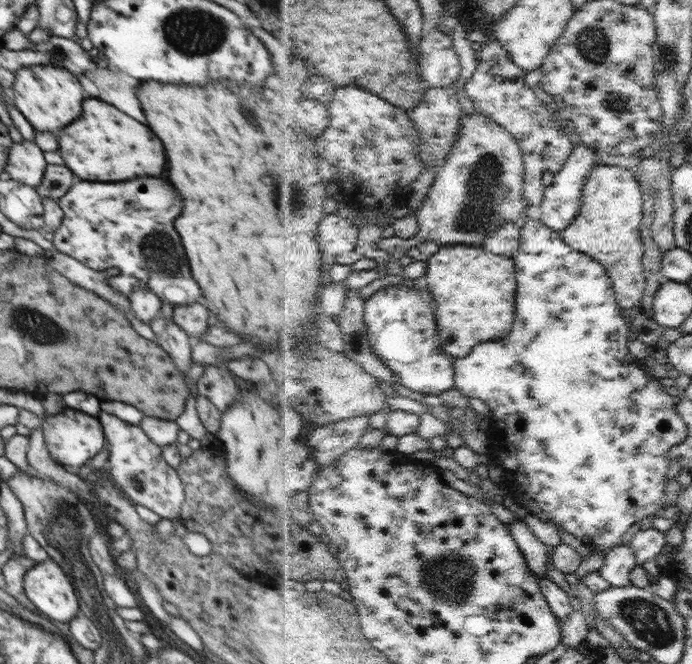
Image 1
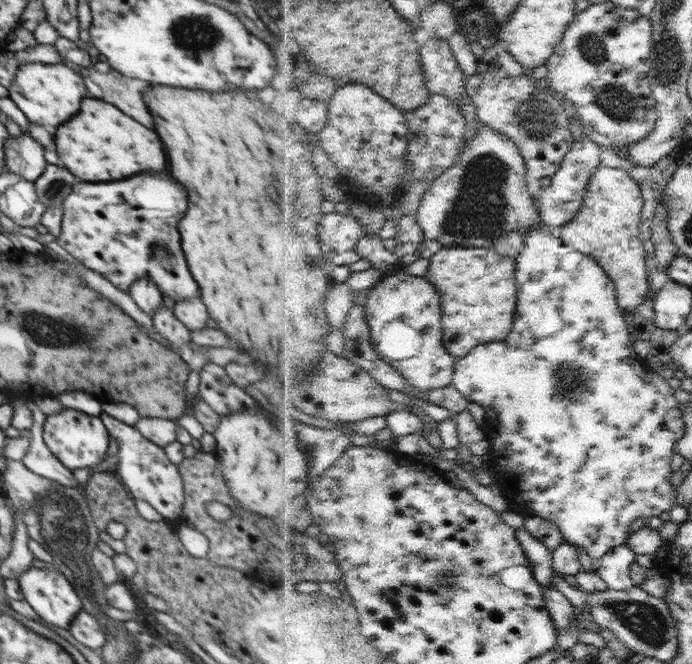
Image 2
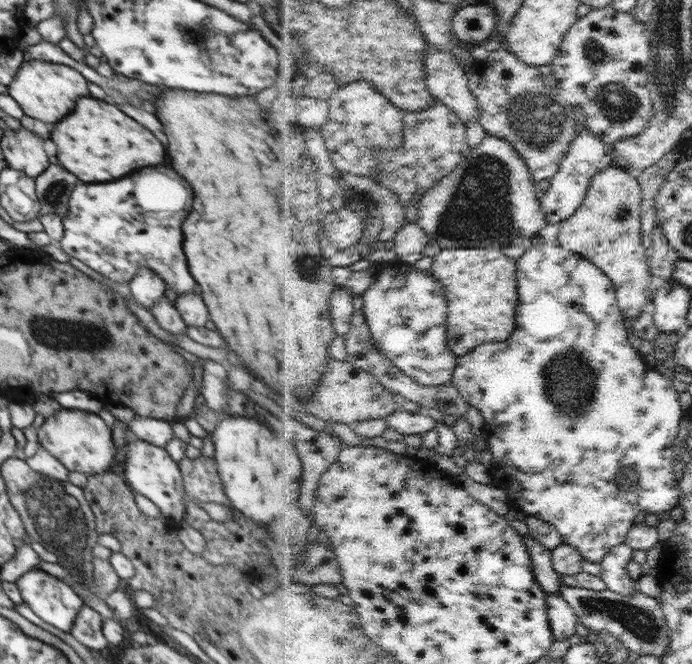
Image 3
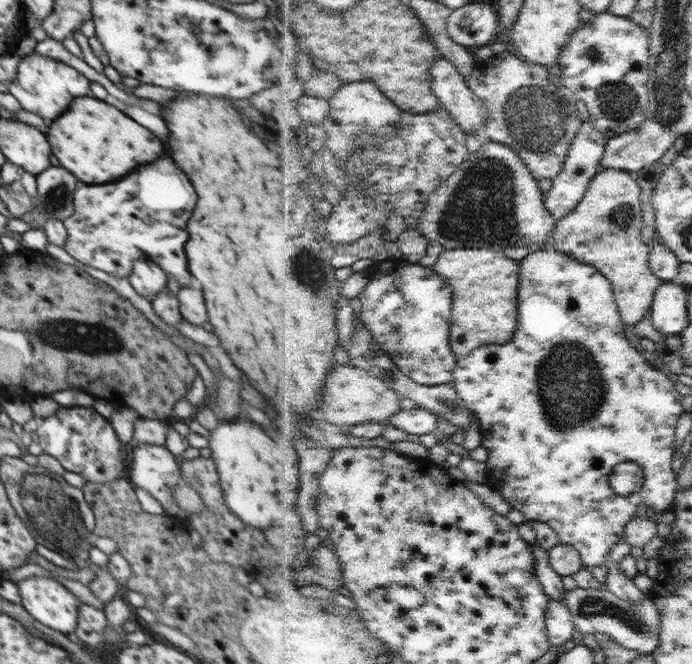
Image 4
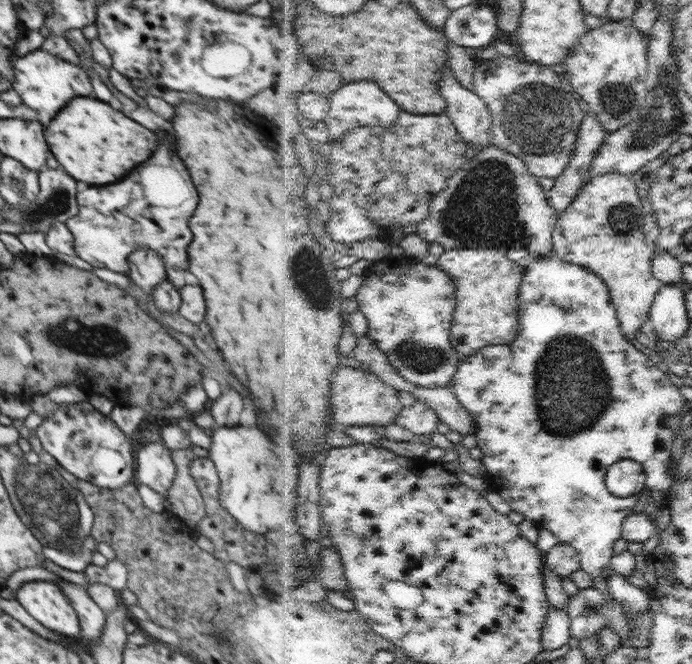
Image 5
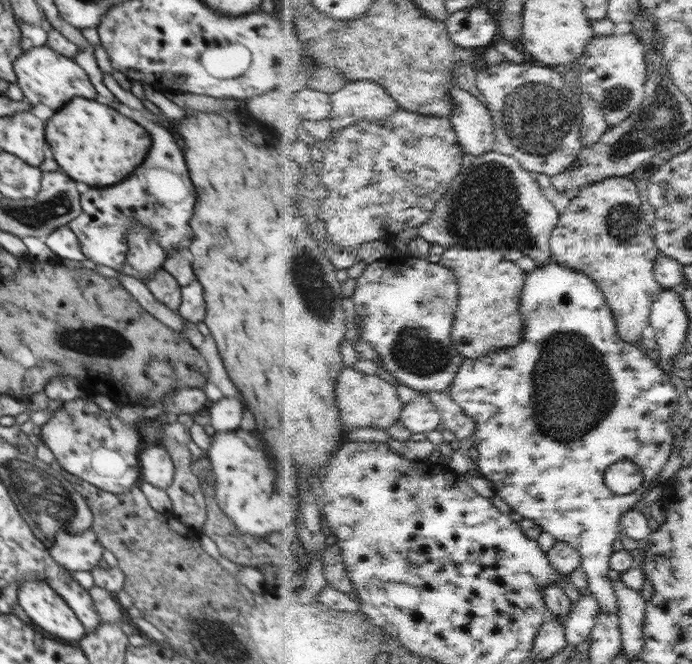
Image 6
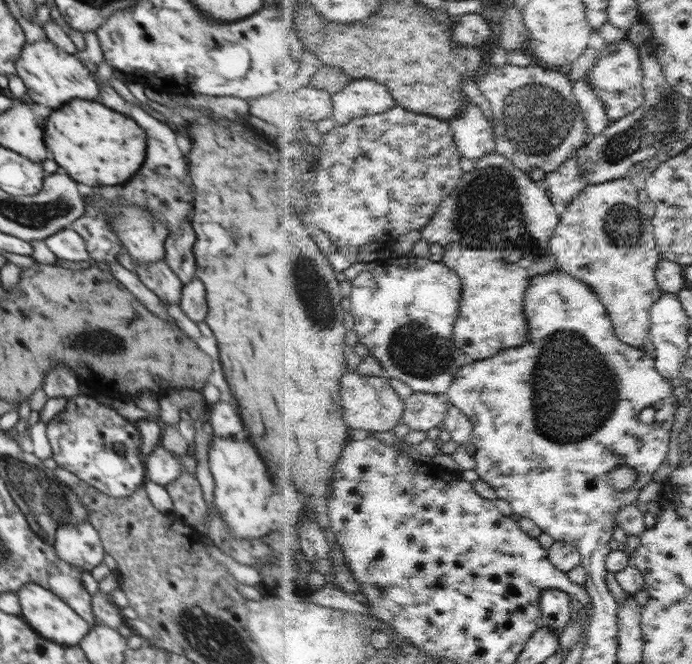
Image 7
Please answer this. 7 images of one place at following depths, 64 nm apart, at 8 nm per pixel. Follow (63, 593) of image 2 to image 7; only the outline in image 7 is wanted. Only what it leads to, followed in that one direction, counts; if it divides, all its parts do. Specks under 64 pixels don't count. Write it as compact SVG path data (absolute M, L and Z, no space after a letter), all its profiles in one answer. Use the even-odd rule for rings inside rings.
M28 582L20 587L16 592L21 606L20 616L44 638L71 647L78 645L80 640L86 636L90 626L83 618L80 618L70 606L61 598L58 598L50 589L38 585L38 583Z

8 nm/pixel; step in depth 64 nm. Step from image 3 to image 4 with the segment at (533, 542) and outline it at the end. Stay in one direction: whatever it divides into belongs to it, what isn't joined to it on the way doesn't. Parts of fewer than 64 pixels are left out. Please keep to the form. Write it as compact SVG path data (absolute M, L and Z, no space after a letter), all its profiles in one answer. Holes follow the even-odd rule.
M538 542L532 545L532 549L538 564L536 565L536 570L538 570L536 579L544 584L544 588L551 599L566 601L568 591L564 588L563 574L560 574L552 565L551 551L543 548Z

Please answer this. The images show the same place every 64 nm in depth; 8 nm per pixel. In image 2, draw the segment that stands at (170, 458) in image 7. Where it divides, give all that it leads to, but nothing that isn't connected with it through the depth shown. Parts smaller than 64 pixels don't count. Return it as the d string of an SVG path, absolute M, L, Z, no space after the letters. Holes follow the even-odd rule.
M102 412L99 417L107 429L108 435L118 442L118 462L114 476L125 487L129 496L135 501L142 500L150 504L163 518L181 519L185 504L183 479L174 465L166 457L164 450L147 440L135 426L128 426Z

